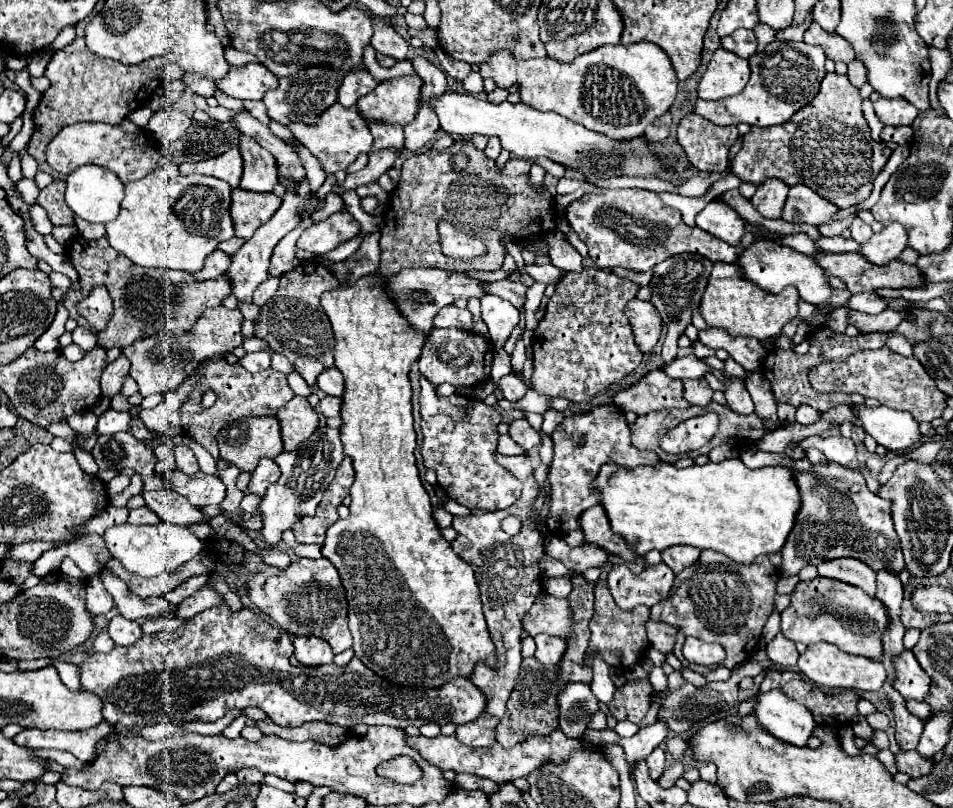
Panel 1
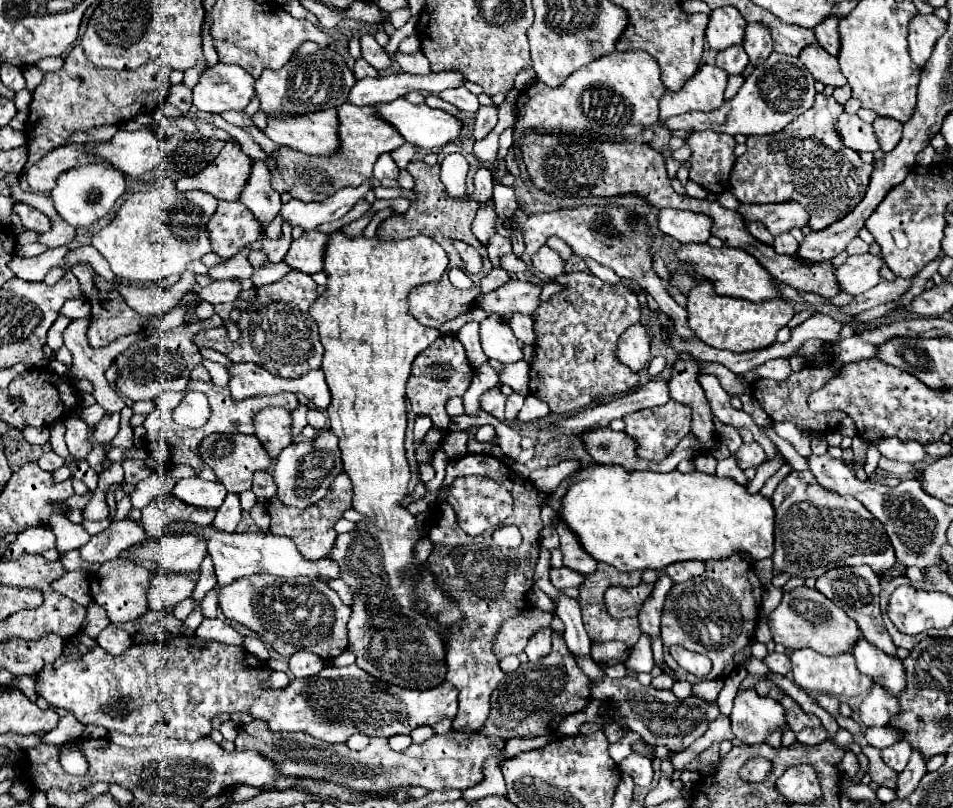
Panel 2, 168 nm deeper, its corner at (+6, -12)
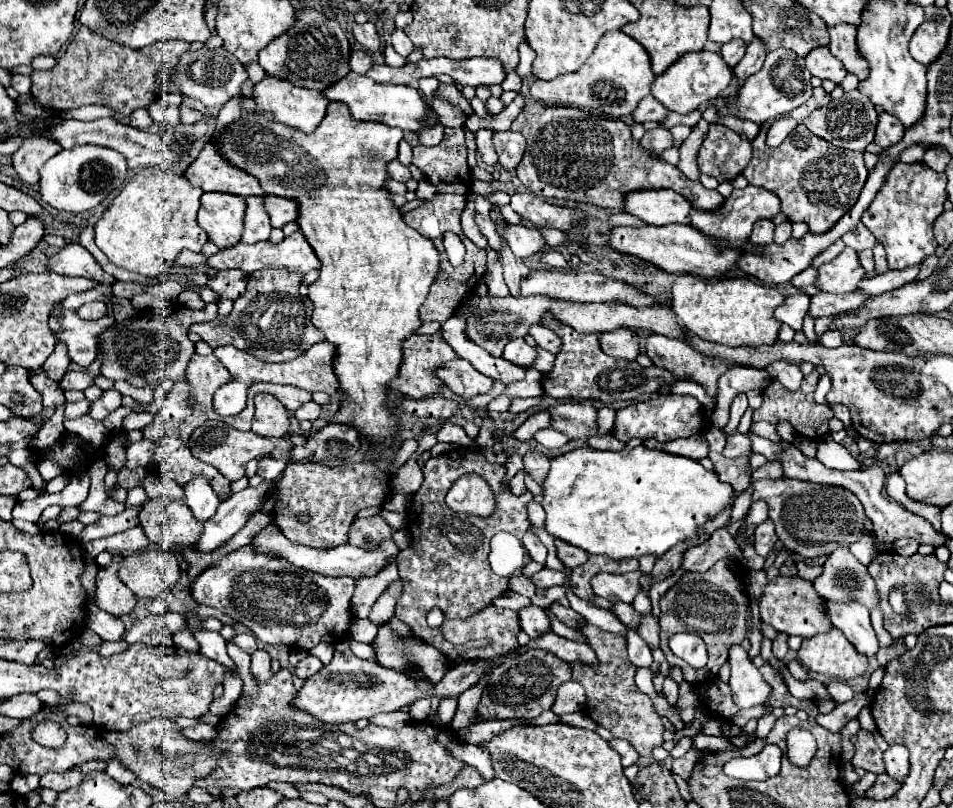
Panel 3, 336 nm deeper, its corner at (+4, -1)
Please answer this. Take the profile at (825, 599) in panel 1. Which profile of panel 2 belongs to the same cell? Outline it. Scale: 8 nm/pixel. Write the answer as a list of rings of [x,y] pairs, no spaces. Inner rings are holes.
[[[807,586],[785,592],[781,604],[767,616],[767,622],[775,644],[783,644],[789,650],[811,648],[825,656],[837,656],[851,650],[853,640],[859,636],[857,624],[853,624],[853,620],[845,616],[843,608],[837,608],[821,592]]]

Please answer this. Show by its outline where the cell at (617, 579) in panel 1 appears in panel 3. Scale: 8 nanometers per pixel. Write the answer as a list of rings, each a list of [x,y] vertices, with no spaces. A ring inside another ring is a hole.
[[[633,571],[633,573],[623,573],[623,575],[613,575],[613,573],[599,573],[593,577],[591,585],[593,591],[615,603],[615,601],[623,601],[623,603],[633,603],[635,595],[641,591],[641,571]]]

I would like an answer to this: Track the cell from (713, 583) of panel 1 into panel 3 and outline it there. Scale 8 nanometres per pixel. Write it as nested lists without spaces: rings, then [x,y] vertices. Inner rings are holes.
[[[723,559],[717,561],[705,573],[685,573],[659,601],[661,605],[661,649],[667,655],[669,665],[679,665],[683,669],[685,681],[691,685],[705,683],[717,675],[719,667],[727,661],[727,653],[731,645],[741,643],[747,633],[747,611],[749,611],[749,595],[747,595],[747,571],[739,561]],[[685,631],[695,633],[707,643],[709,663],[703,669],[691,669],[683,659],[675,657],[669,649],[669,637]]]

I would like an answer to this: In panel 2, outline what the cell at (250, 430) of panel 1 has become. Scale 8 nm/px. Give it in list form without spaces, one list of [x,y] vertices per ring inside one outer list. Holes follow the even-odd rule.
[[[211,434],[205,436],[199,444],[199,454],[201,460],[217,474],[219,482],[227,488],[227,492],[241,494],[243,490],[251,488],[251,478],[257,470],[267,470],[271,466],[271,456],[261,448],[261,442],[255,440],[255,436],[247,434]]]

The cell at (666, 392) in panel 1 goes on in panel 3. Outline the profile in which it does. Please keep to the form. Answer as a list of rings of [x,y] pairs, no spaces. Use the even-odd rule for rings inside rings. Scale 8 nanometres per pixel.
[[[667,395],[661,399],[651,399],[651,401],[643,401],[643,403],[635,403],[629,405],[625,409],[617,411],[615,417],[615,427],[613,427],[613,435],[619,441],[631,441],[633,437],[637,439],[657,439],[661,443],[665,441],[673,441],[677,437],[691,437],[695,433],[699,433],[703,429],[705,421],[701,417],[701,403],[691,397],[691,395]]]

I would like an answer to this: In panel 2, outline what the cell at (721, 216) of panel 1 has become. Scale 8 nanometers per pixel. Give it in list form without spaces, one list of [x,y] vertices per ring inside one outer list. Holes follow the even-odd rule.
[[[663,208],[657,214],[657,226],[663,234],[671,236],[673,240],[679,240],[681,244],[707,242],[711,220],[689,210]]]

